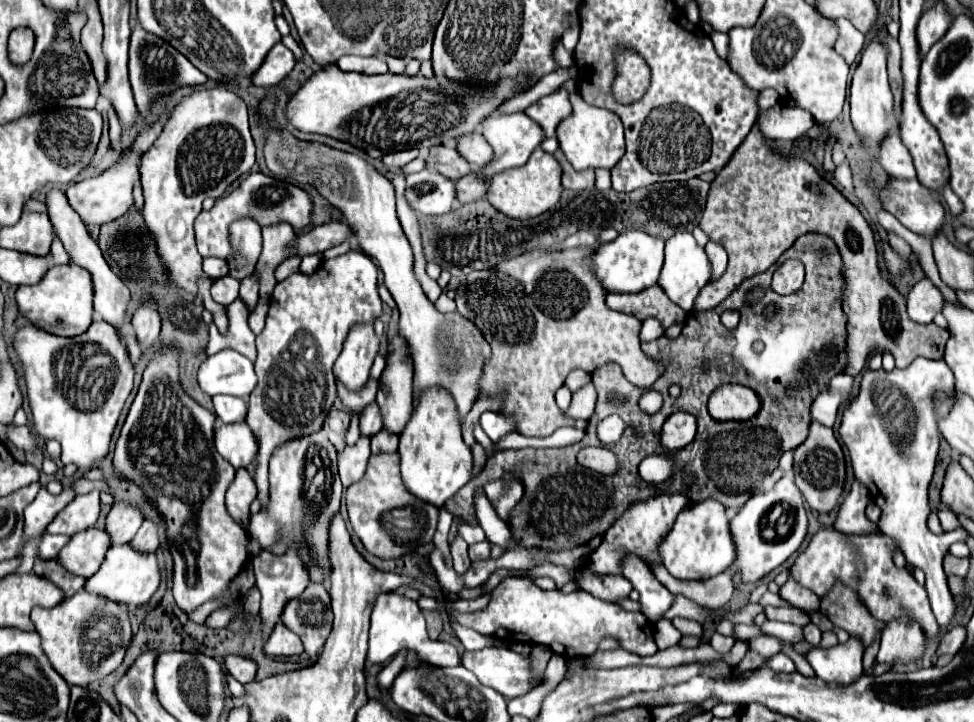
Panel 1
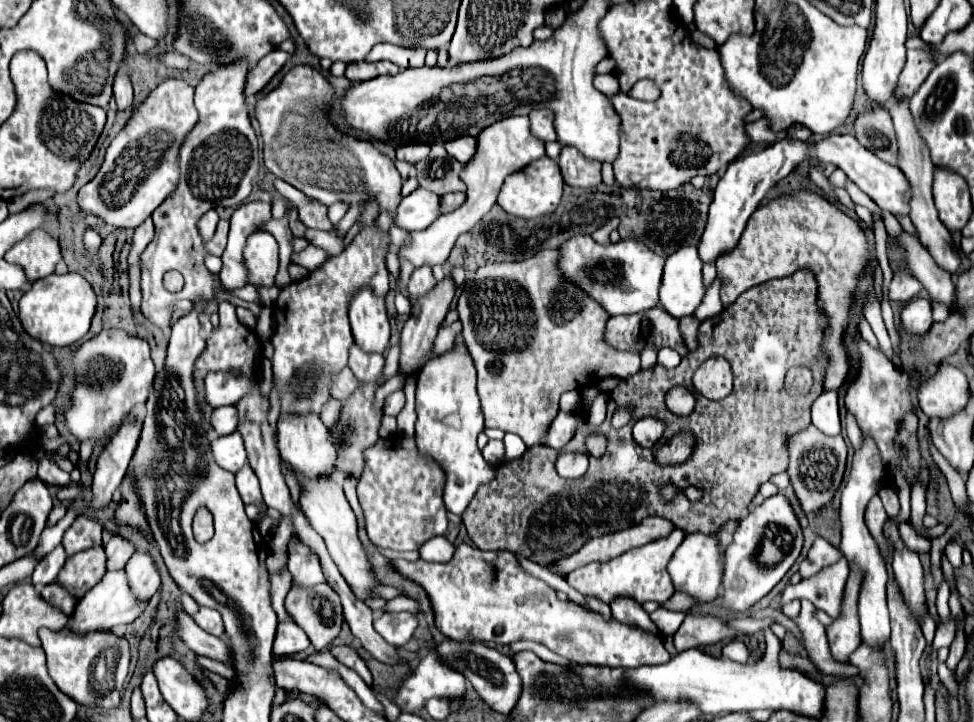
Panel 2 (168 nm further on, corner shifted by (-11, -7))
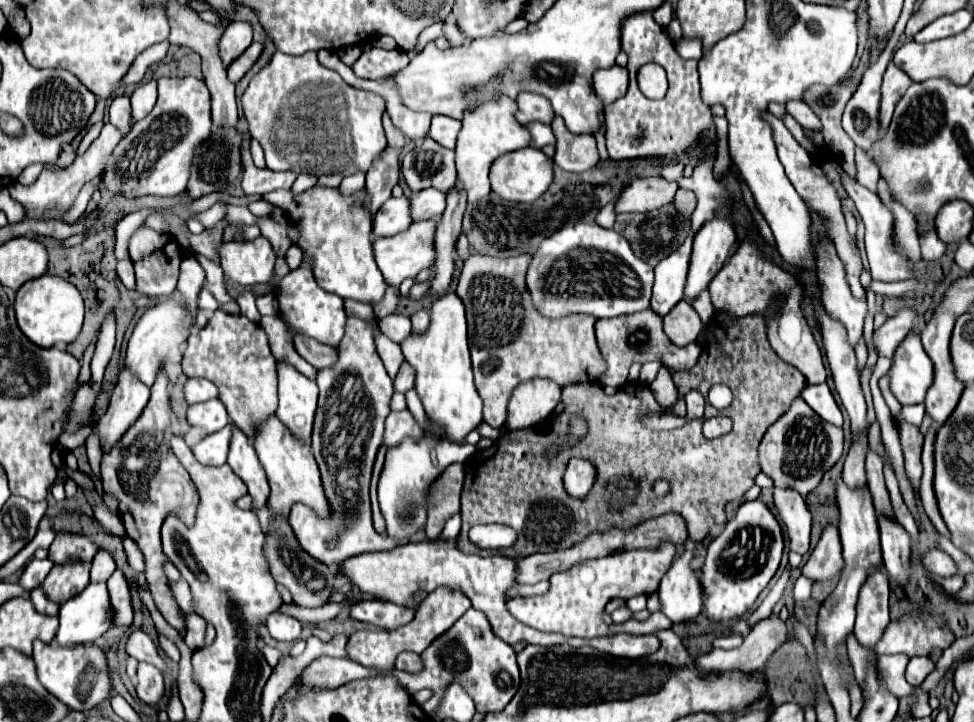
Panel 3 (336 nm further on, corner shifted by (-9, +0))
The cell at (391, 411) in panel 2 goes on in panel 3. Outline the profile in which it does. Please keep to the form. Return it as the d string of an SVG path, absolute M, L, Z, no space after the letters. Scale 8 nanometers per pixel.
M403 361L403 365L401 365L401 369L399 369L393 385L395 385L397 391L403 391L403 393L405 393L405 391L409 391L409 389L413 387L413 383L415 383L413 367L411 367L407 361Z

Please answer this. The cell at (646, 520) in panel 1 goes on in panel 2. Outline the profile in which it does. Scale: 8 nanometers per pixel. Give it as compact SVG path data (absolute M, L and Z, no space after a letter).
M673 528L673 532L669 532L667 536L647 542L645 546L631 548L609 562L591 562L579 570L573 570L567 576L567 582L575 586L575 590L579 590L583 596L595 596L607 604L617 596L631 596L641 604L647 600L655 600L663 604L675 592L671 584L671 576L667 572L667 564L675 554L675 550L679 548L679 544L683 542L683 538L685 538L685 532L679 528Z

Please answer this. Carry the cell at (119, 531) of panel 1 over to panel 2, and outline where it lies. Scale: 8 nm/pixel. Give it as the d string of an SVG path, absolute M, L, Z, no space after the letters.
M113 536L105 544L105 552L107 552L107 570L119 570L119 568L125 568L127 560L135 552L135 546L123 536Z

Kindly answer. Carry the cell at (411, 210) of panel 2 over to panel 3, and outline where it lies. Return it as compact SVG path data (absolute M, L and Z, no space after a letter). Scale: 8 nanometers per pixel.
M391 197L381 205L377 217L373 217L373 235L391 237L405 231L411 225L411 205L409 197Z

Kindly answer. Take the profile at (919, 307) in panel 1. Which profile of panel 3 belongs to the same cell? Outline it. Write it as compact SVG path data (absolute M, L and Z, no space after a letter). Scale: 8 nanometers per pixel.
M901 309L885 325L873 331L873 347L879 357L889 357L889 359L893 357L893 351L897 349L897 345L911 331L915 317L917 317L915 309Z

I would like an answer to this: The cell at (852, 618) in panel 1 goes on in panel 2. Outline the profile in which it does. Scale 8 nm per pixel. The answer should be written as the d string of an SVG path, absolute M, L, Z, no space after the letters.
M845 558L833 566L823 568L809 580L801 580L797 586L787 586L781 596L781 608L797 598L807 598L815 608L827 612L831 618L841 616L843 590L849 578L849 564Z

